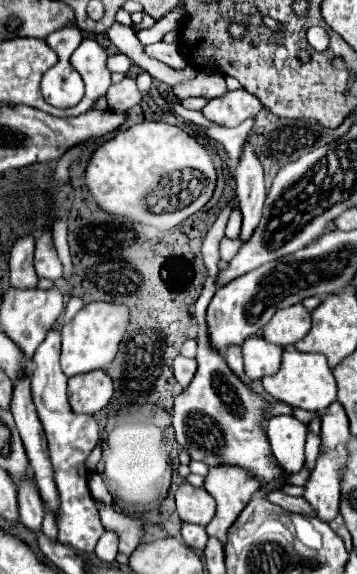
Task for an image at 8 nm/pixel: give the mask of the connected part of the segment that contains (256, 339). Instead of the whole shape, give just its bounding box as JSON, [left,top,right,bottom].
[242,336,282,380]

